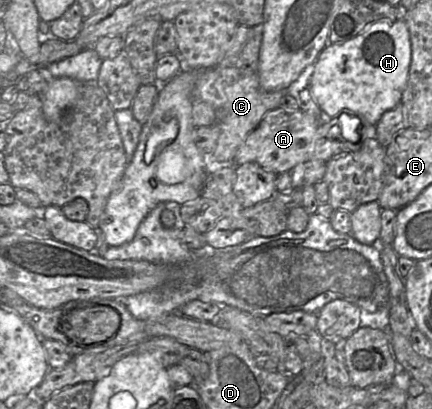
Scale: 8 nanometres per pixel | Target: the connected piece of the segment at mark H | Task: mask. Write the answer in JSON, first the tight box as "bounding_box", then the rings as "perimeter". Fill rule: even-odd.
{"bounding_box":[309,20,412,125],"perimeter":[[[404,20],[377,21],[344,43],[329,43],[314,63],[309,89],[325,118],[341,113],[358,116],[362,124],[377,125],[382,115],[401,104],[407,86],[412,58],[410,33]]]}

